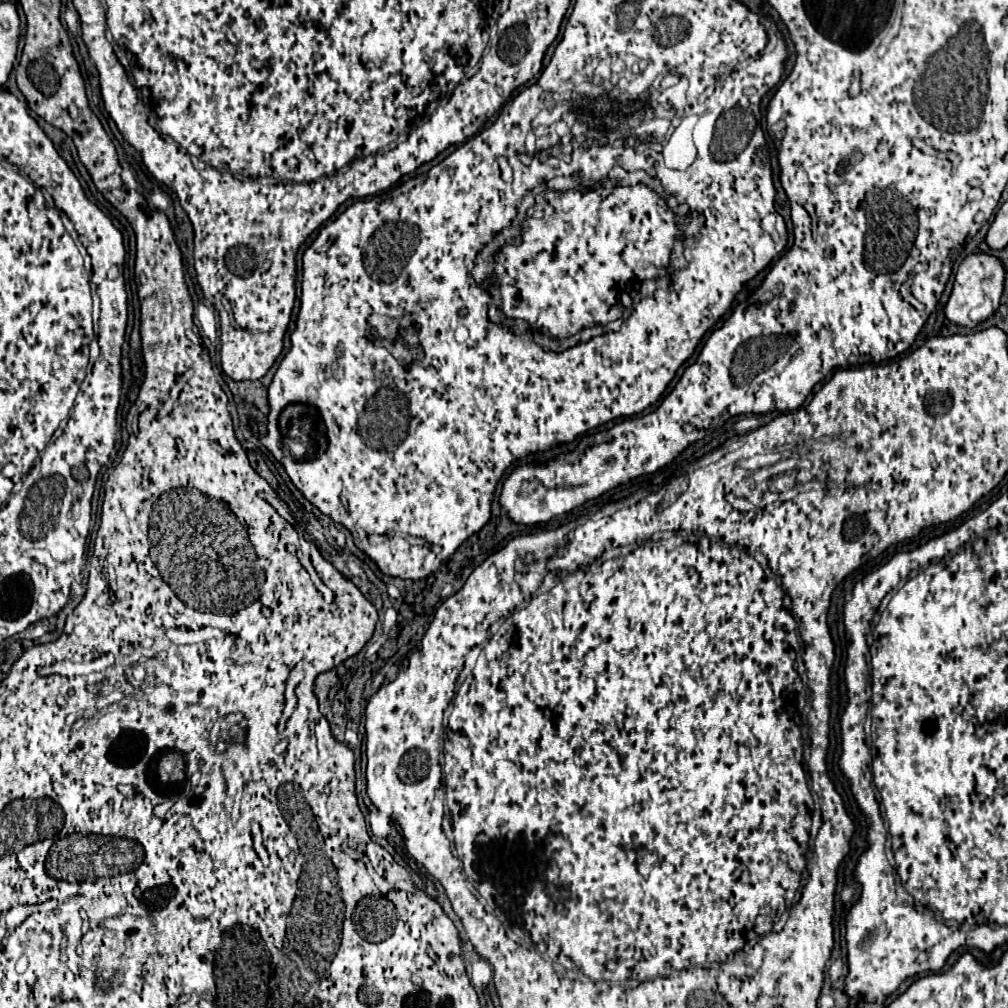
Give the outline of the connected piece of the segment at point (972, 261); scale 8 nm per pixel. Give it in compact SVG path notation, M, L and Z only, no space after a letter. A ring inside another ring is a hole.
M974 253L974 255L968 255L958 271L956 271L956 277L954 277L954 289L952 289L952 295L944 307L944 315L948 321L956 323L956 325L962 325L962 327L974 327L974 323L968 319L968 311L972 307L978 307L982 305L986 299L992 301L994 307L998 307L998 301L1000 301L1000 295L1002 295L1002 289L1004 289L1004 267L1002 263L992 257L992 255L984 255L984 253Z

